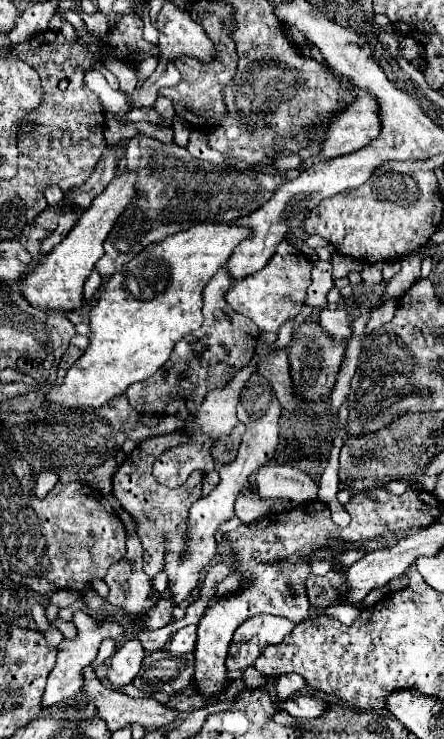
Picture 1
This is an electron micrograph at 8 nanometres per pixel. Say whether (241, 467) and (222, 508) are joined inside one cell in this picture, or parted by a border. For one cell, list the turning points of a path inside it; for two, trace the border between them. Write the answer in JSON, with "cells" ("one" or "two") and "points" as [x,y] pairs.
{"cells":"one","points":[[228,487]]}

